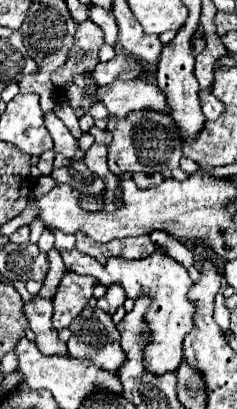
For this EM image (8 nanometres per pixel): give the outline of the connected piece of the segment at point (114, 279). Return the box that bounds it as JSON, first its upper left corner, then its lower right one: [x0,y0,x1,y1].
[60,249,194,375]

